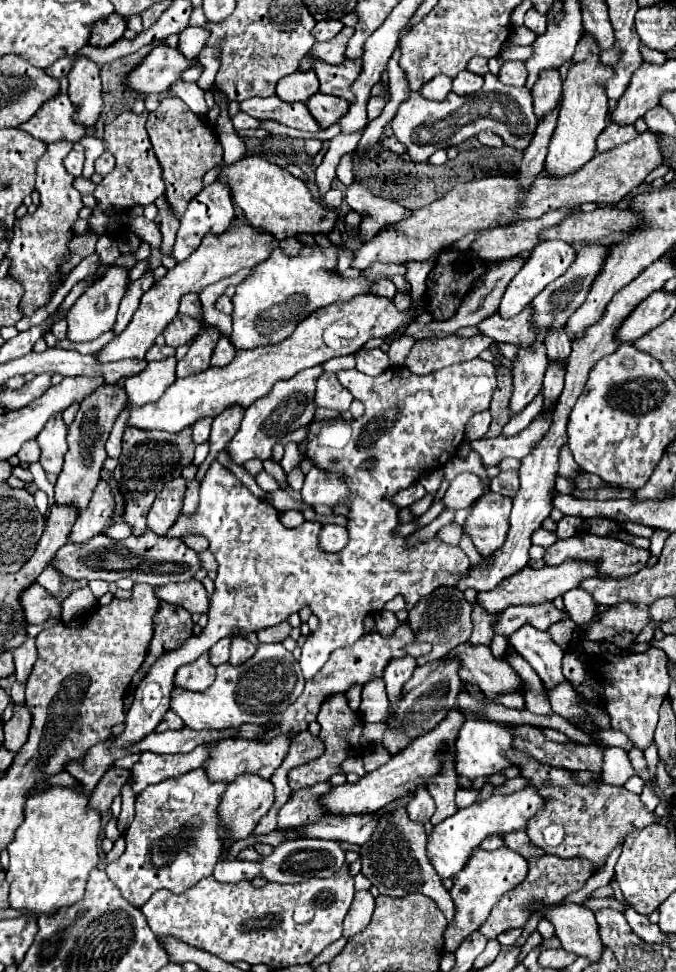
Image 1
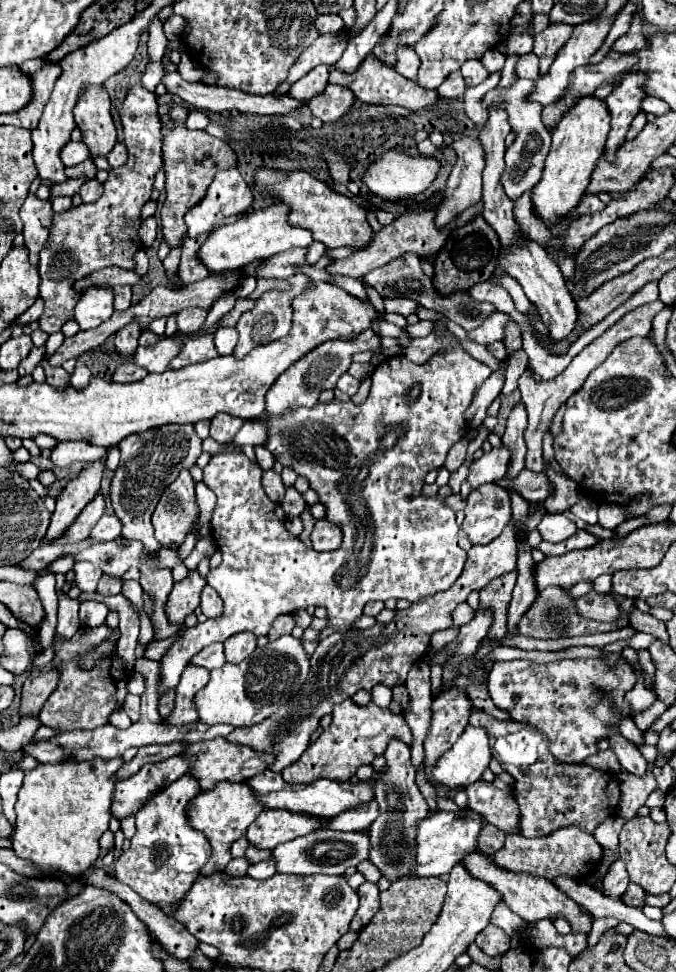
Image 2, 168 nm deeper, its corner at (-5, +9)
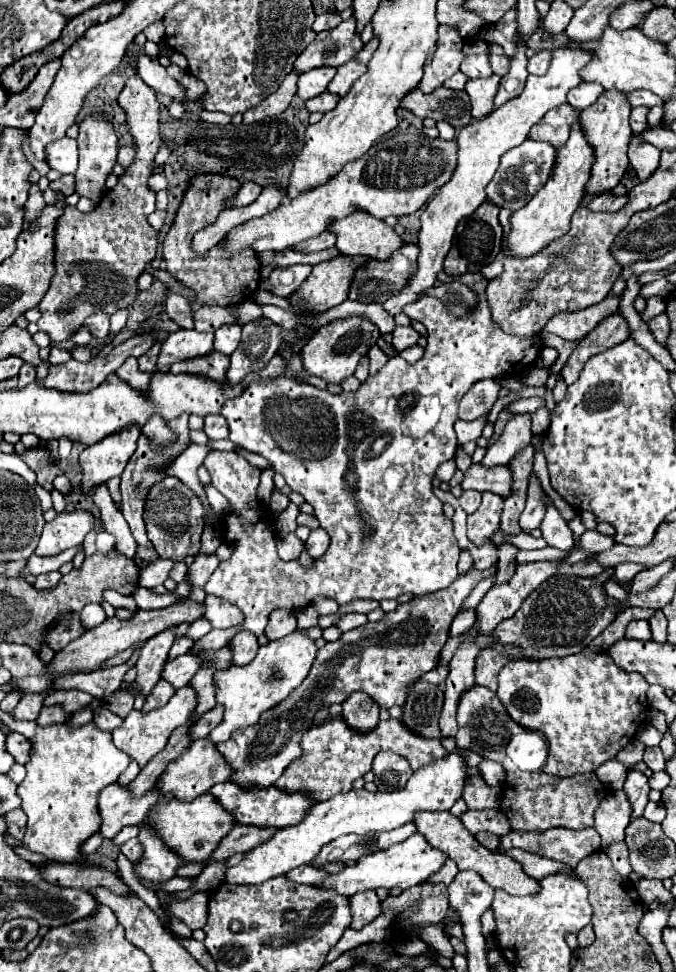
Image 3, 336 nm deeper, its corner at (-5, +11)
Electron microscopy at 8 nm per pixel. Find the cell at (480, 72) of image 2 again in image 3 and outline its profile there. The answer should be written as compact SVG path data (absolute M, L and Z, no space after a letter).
M466 55L466 57L464 57L464 61L462 61L460 71L462 71L468 79L476 79L476 77L490 77L490 75L492 75L488 55Z

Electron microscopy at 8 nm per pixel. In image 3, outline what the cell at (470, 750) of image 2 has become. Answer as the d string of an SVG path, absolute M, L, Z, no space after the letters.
M458 751L450 753L440 761L432 761L430 765L416 771L404 789L392 793L370 793L366 789L338 793L336 797L312 805L304 819L298 825L278 829L270 841L260 843L252 851L246 853L244 861L226 871L226 881L234 885L258 885L272 877L286 875L290 869L298 865L310 865L312 857L320 853L320 849L334 841L340 835L356 833L364 835L370 831L392 831L404 823L410 823L414 813L418 811L444 811L454 805L454 801L462 795L466 781L466 763Z

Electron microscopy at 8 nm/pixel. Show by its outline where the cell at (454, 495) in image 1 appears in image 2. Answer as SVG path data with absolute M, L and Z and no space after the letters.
M506 447L500 449L492 449L490 453L482 455L480 459L476 459L470 465L468 477L466 481L470 483L470 487L480 487L484 483L492 483L492 481L500 481L506 475L506 467L510 463L510 451Z

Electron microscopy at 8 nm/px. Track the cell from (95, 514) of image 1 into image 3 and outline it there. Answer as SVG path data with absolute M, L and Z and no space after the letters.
M64 511L56 515L50 523L44 525L40 535L40 543L36 547L36 555L52 557L62 553L64 549L78 547L84 541L84 535L92 529L94 517L88 511Z

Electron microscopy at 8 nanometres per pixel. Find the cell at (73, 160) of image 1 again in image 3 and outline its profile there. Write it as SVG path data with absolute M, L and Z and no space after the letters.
M62 137L58 141L52 141L44 149L46 149L46 163L50 165L50 169L56 169L58 173L76 173L78 147L74 139Z

